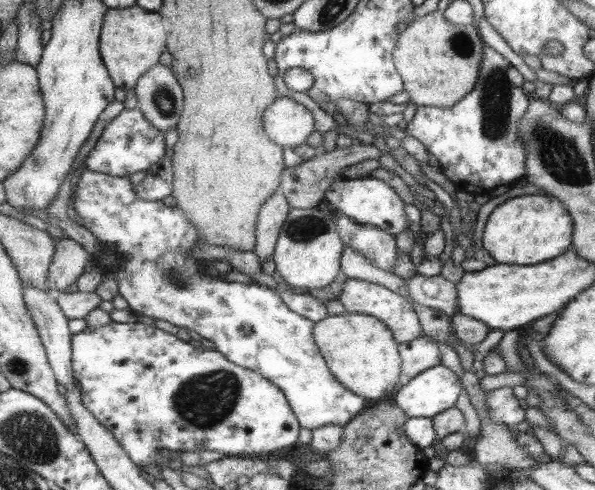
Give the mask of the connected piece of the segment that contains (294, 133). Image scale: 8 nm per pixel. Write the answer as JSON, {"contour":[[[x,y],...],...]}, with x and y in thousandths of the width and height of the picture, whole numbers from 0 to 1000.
{"contour":[[[482,190],[452,214],[442,237],[449,278],[471,300],[501,300],[529,265],[526,231],[494,194]]]}

